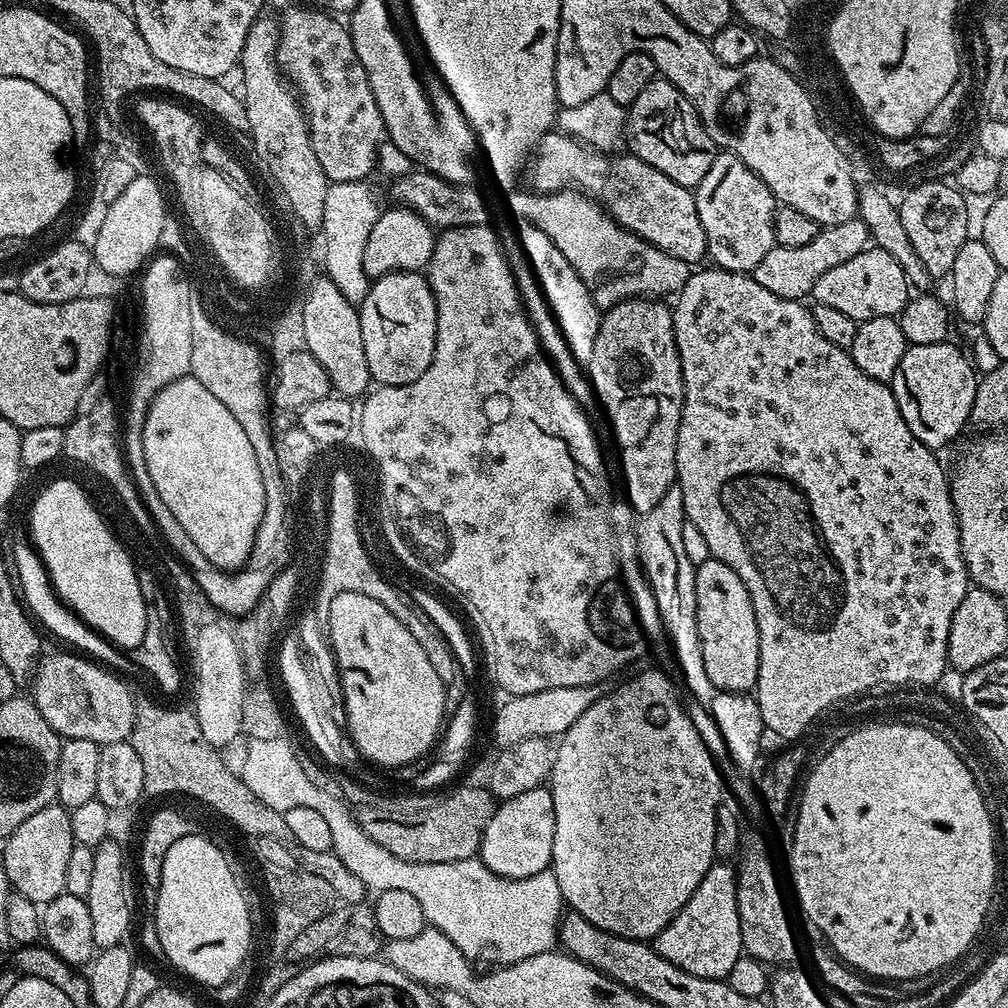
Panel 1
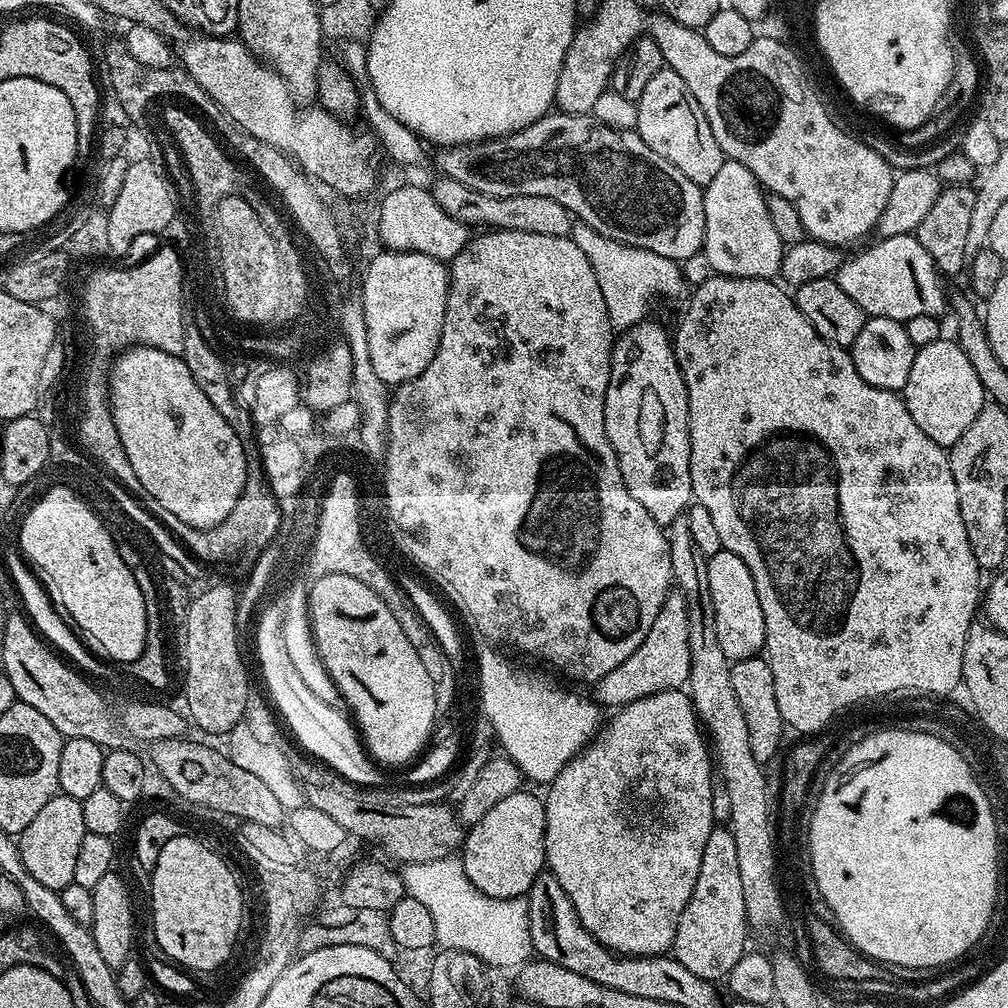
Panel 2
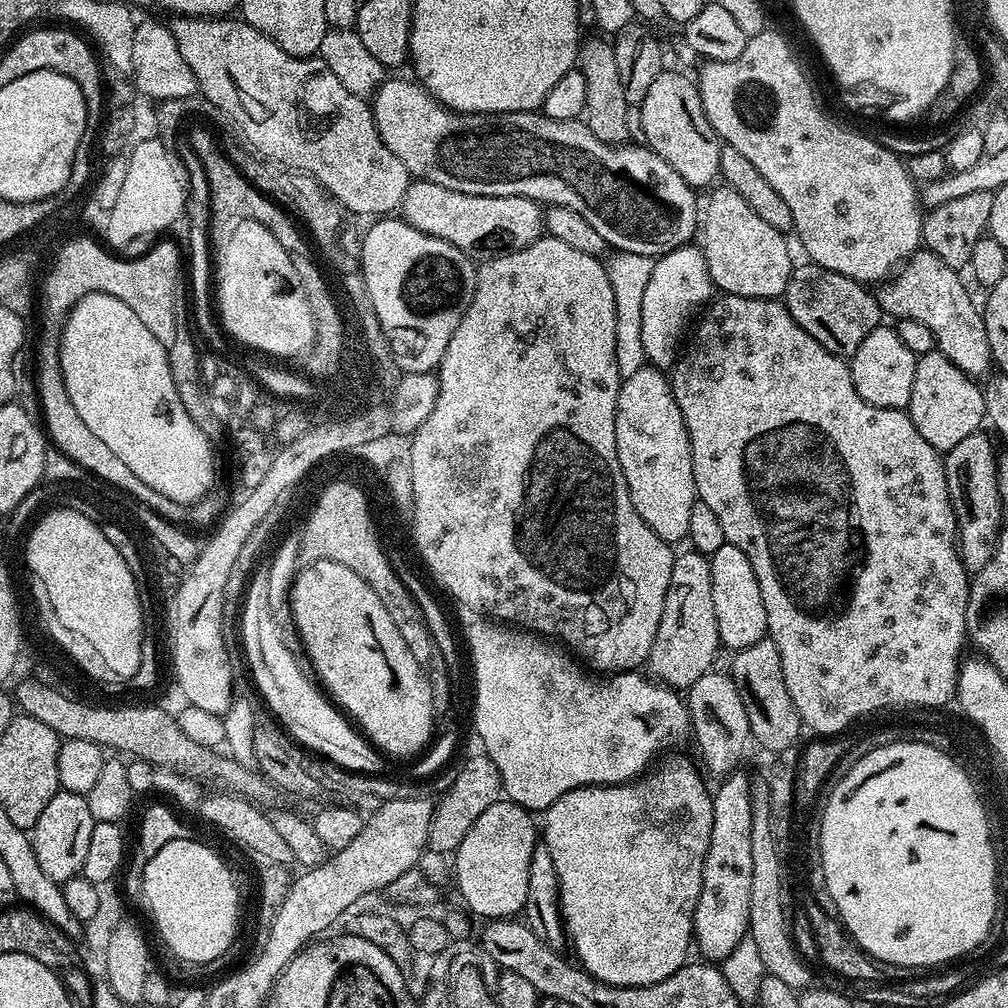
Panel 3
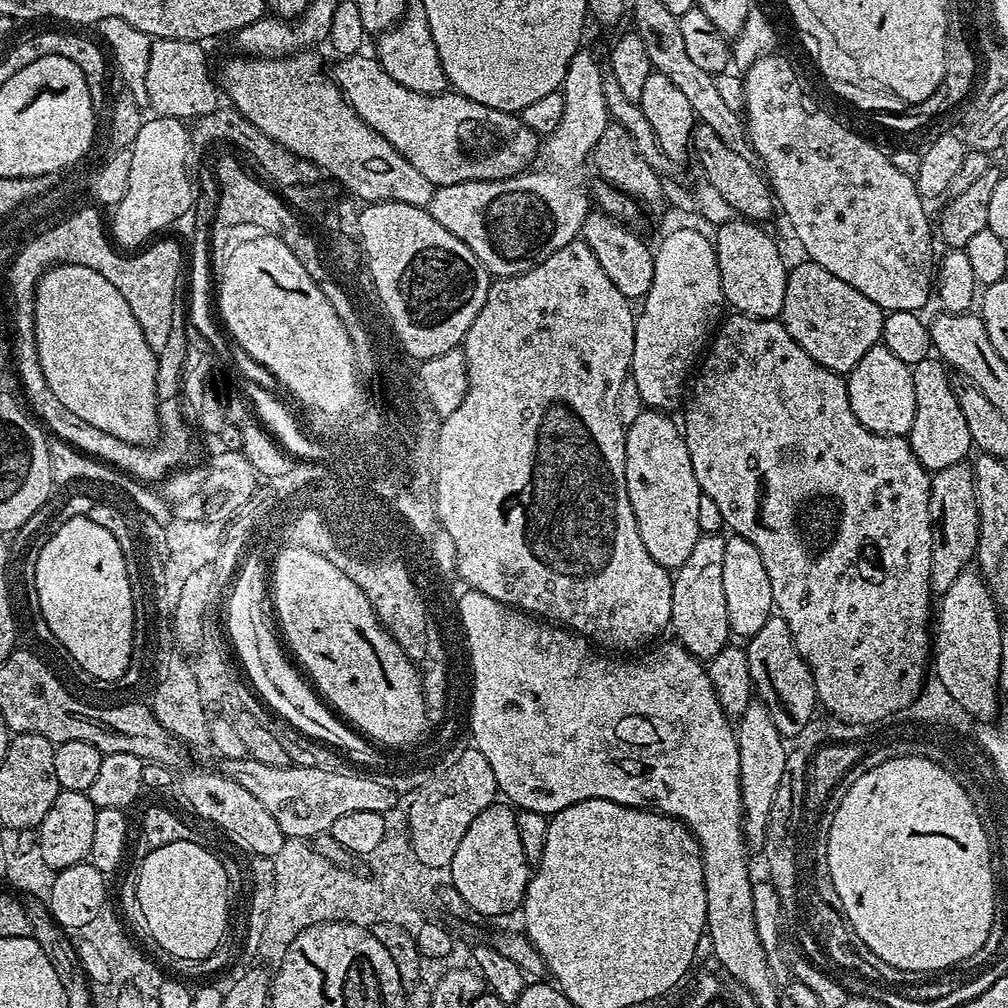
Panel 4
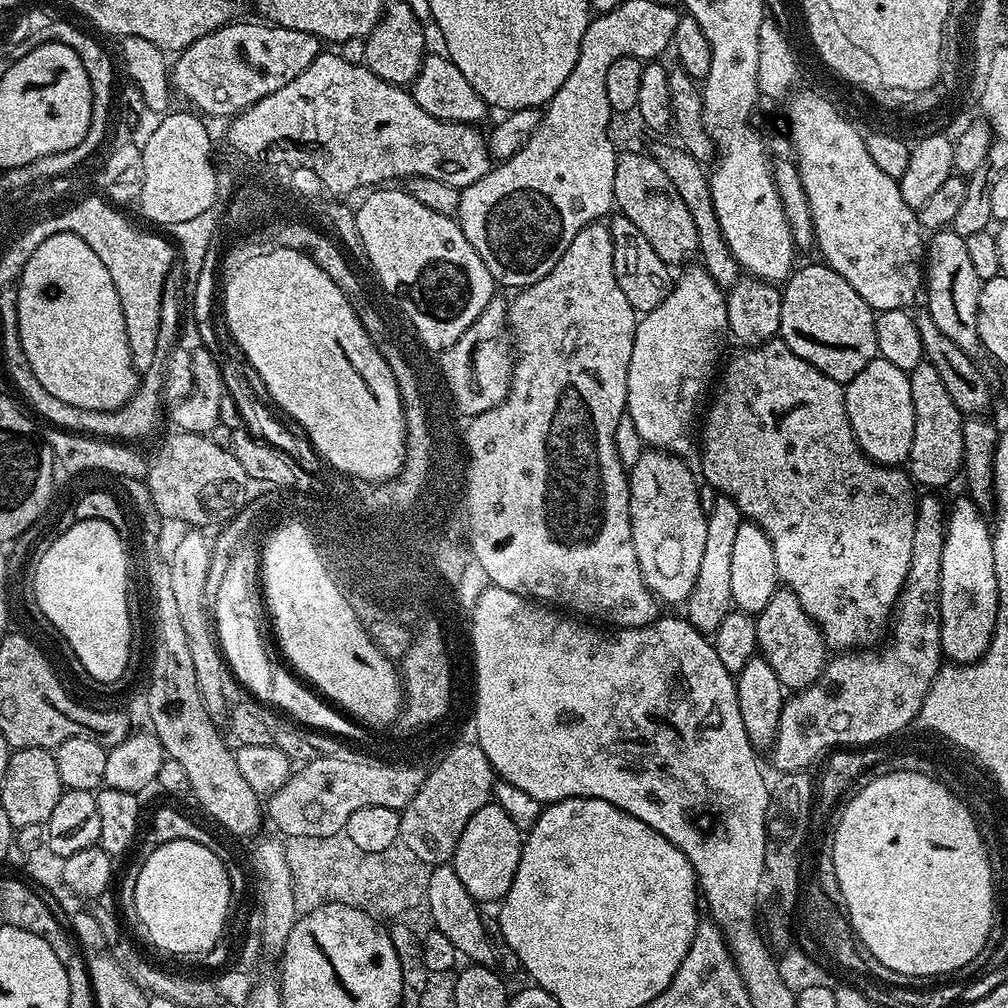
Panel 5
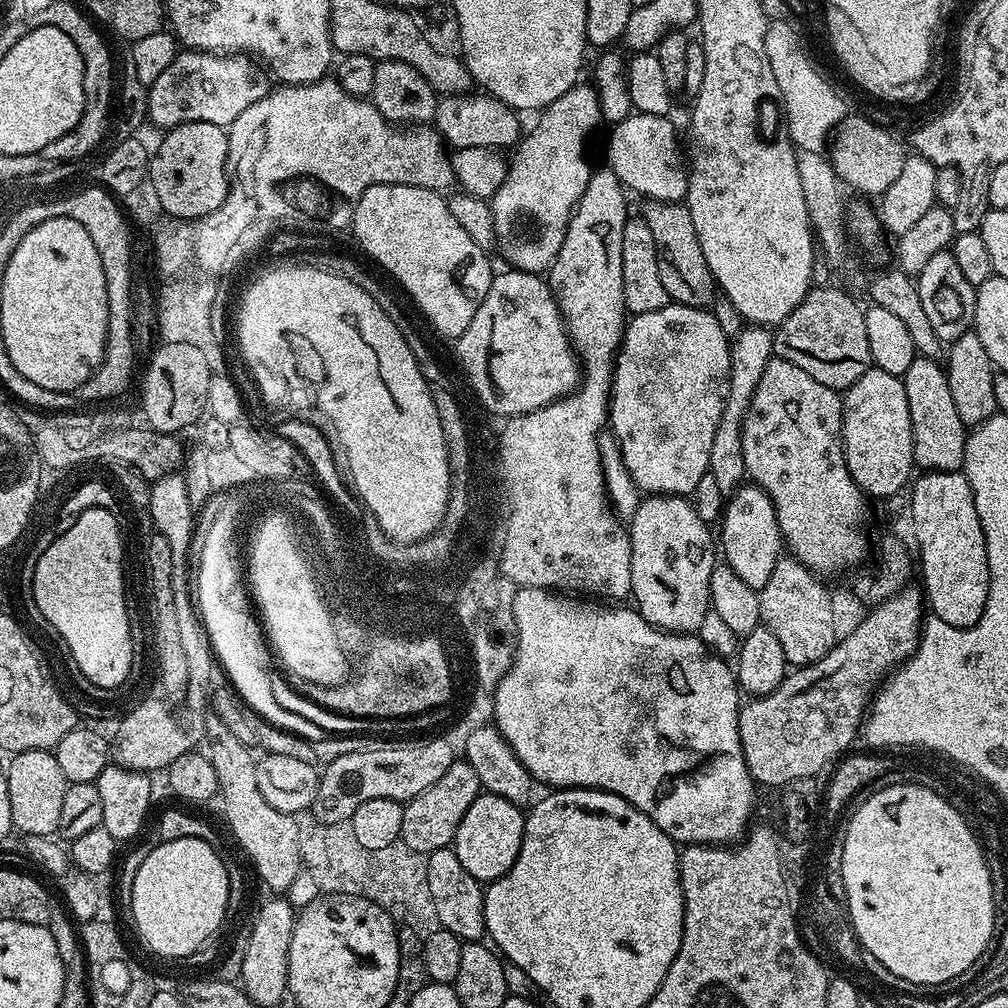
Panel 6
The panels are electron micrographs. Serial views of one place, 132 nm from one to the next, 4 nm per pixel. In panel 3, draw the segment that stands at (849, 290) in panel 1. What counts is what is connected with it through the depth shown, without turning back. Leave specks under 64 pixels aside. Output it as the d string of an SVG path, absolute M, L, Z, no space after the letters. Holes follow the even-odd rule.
M919 250L895 275L879 285L880 292L875 293L875 298L885 317L922 322L922 326L927 326L930 334L934 334L938 351L967 376L980 382L993 371L994 361L981 309L972 301L960 276L957 269L946 266L933 252Z

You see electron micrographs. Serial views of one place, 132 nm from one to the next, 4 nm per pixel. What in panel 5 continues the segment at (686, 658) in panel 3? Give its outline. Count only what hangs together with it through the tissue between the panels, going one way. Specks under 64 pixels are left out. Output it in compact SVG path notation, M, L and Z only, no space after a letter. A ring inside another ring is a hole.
M717 495L717 500L710 504L706 515L706 547L702 553L702 562L698 569L698 579L694 590L690 590L686 601L686 618L699 632L713 634L722 625L722 620L734 610L730 594L730 562L734 541L738 535L738 526L742 517L736 503L728 496Z

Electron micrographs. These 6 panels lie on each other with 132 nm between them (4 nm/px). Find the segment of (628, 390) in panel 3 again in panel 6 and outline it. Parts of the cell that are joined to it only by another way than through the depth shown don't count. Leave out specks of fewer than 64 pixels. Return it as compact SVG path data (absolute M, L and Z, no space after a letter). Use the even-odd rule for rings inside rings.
M645 495L638 510L630 518L628 537L632 547L630 558L631 599L634 607L646 622L664 632L699 633L706 614L710 611L709 592L711 574L718 565L718 548L714 543L714 532L708 529L691 499L683 496Z

